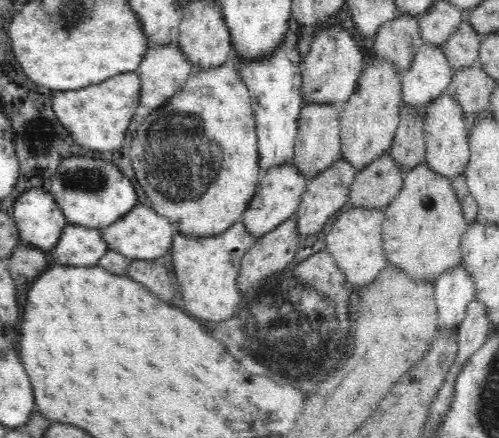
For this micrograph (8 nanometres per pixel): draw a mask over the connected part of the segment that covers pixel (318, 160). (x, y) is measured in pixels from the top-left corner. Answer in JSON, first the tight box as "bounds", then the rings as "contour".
{"bounds":[294,104,342,180],"contour":[[[304,104],[298,119],[295,142],[294,167],[308,180],[331,168],[342,159],[339,127],[339,108],[333,104]]]}

